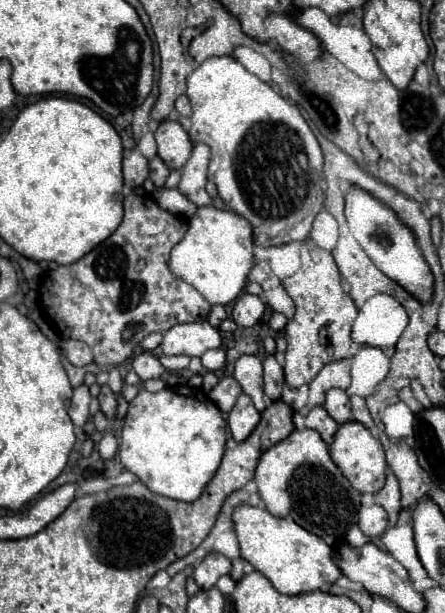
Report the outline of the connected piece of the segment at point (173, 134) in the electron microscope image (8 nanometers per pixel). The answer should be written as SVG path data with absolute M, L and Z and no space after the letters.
M163 120L155 132L159 158L171 168L181 170L191 154L191 140L177 120Z

